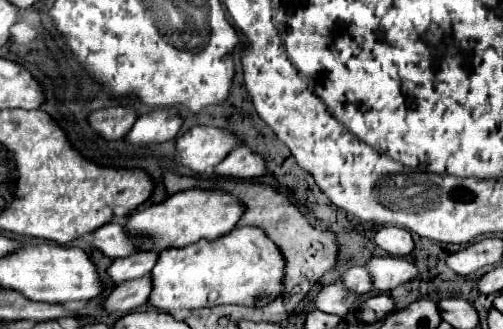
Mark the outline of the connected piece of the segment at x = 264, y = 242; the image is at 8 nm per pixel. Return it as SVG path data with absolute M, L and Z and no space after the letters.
M236 227L216 241L198 241L158 253L150 303L162 311L216 305L264 307L284 293L284 253L260 227Z

